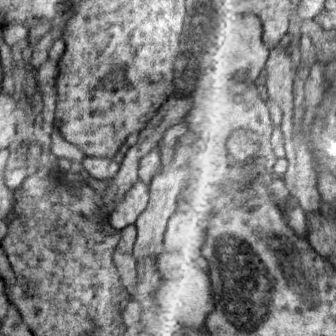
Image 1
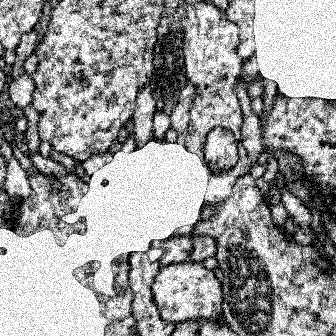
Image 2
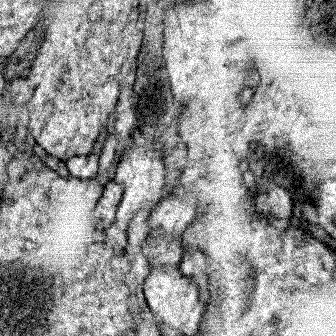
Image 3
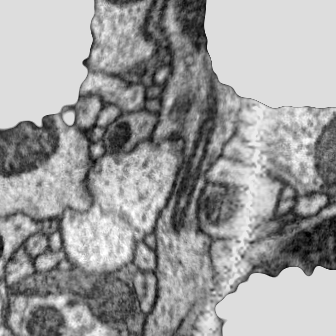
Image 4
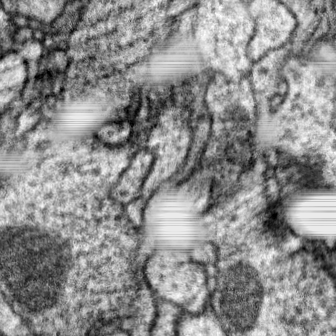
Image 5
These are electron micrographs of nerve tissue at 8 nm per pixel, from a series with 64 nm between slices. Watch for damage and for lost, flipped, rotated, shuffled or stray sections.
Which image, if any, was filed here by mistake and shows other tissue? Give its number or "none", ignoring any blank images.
4

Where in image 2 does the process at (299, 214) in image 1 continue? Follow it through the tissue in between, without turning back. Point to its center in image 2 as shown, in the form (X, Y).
(278, 211)

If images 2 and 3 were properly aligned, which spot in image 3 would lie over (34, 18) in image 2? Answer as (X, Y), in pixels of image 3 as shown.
(27, 27)

